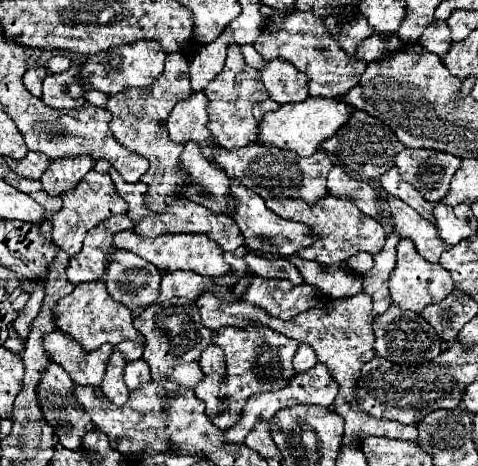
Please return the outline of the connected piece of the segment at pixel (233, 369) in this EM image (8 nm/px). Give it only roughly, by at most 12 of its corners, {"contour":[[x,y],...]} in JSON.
{"contour":[[220,327],[230,411],[224,431],[242,403],[278,391],[294,375],[298,343],[270,329]]}

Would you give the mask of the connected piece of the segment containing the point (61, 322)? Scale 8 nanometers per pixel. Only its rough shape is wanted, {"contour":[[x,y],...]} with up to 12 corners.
{"contour":[[102,281],[54,307],[58,329],[88,351],[146,339]]}

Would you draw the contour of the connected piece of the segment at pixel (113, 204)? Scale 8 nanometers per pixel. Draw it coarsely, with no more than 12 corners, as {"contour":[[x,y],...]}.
{"contour":[[90,171],[60,195],[52,241],[70,257],[86,233],[126,213],[110,175]]}

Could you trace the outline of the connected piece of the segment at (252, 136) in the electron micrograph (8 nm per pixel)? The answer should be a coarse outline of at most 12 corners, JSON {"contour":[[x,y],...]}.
{"contour":[[240,45],[208,83],[208,129],[228,151],[256,141],[268,99]]}

